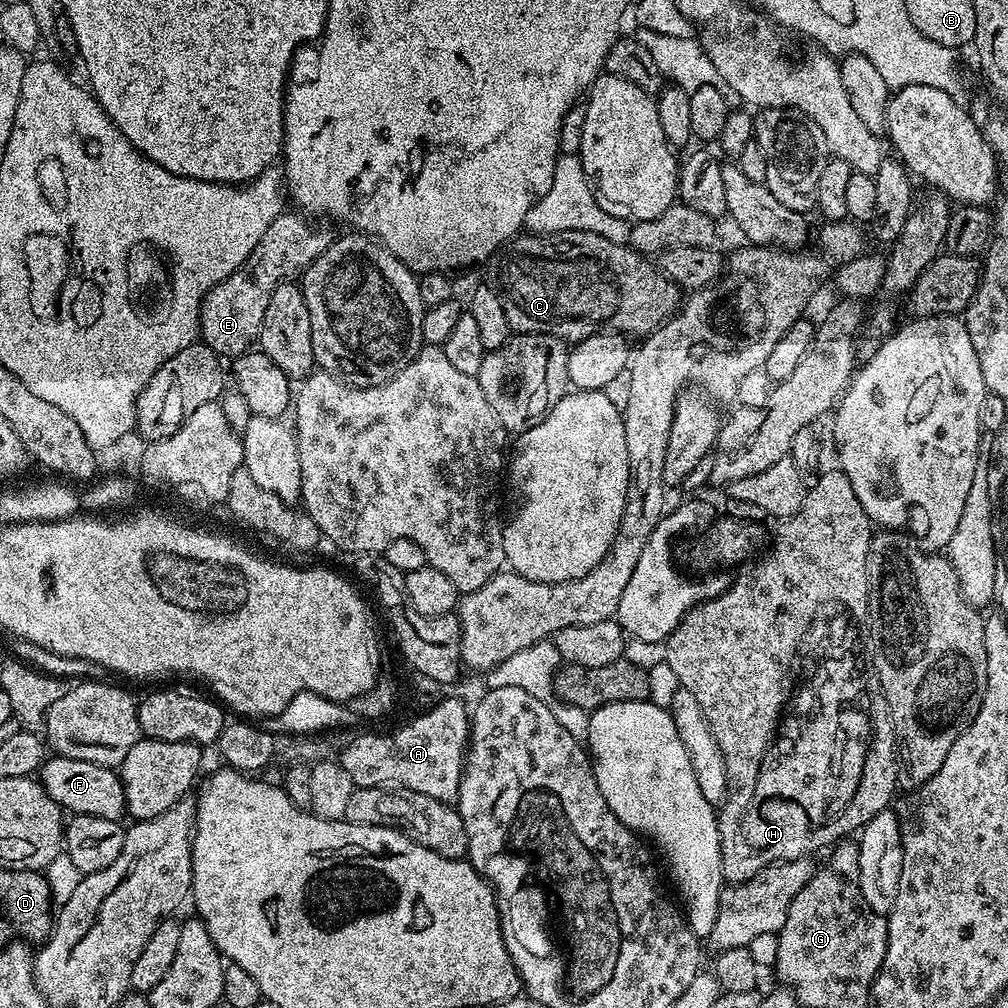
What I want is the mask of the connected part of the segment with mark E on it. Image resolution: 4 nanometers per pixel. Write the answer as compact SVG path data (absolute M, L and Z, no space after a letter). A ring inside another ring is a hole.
M291 211L281 212L270 226L266 226L266 234L258 238L258 246L254 246L246 262L224 279L224 288L213 288L203 301L200 309L202 340L222 358L242 356L253 347L260 334L262 318L266 318L266 306L270 306L270 294L274 294L280 284L295 281L332 245L333 233L307 224L312 222Z

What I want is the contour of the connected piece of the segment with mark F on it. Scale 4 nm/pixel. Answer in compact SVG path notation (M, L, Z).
M52 754L41 766L38 779L46 794L50 794L50 798L54 798L54 802L58 802L65 813L101 816L118 821L125 819L124 787L120 781L119 771L94 762L82 762L78 758Z

